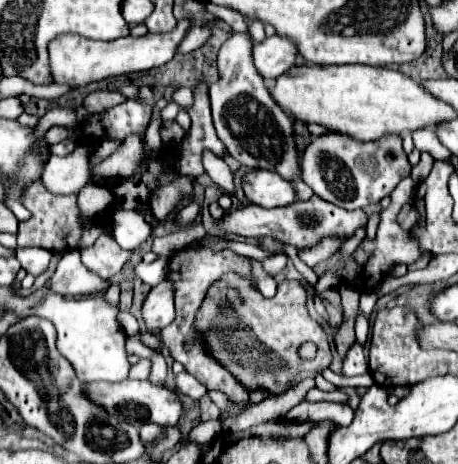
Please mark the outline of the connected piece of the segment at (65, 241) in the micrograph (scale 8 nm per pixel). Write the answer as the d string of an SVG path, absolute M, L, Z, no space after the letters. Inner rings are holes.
M39 179L35 181L33 187L35 187L35 195L25 195L25 191L21 195L21 203L31 211L31 217L19 223L17 245L19 247L43 247L47 251L79 249L85 223L81 219L77 195L49 195L45 185Z

